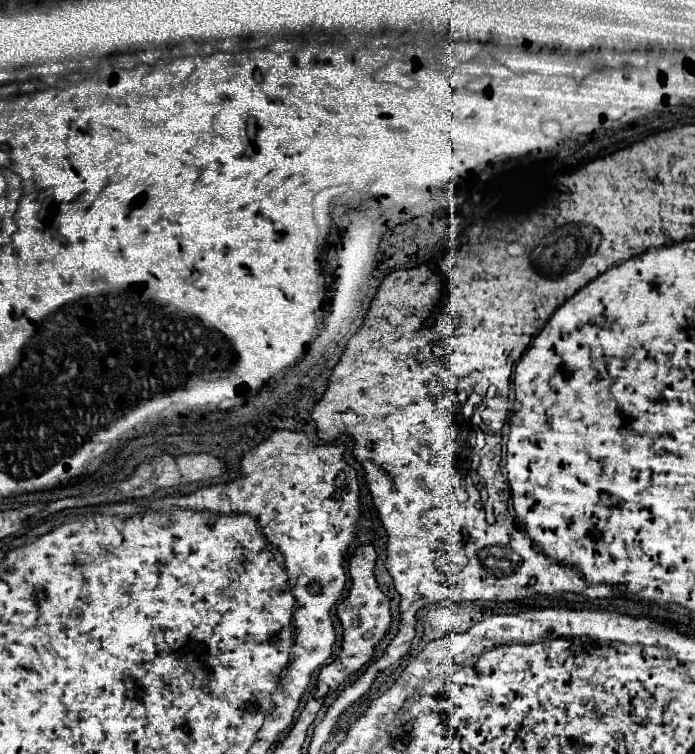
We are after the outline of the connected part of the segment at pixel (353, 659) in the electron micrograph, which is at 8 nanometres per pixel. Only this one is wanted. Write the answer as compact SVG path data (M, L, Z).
M358 546L348 562L348 570L352 576L352 584L348 590L348 596L344 598L344 602L338 606L336 616L342 622L344 628L344 636L342 636L342 652L336 656L334 662L330 662L327 666L321 668L319 673L319 681L326 681L330 691L335 691L352 672L360 670L374 652L374 646L380 642L380 638L388 632L390 626L390 602L386 598L384 592L380 592L376 578L374 578L374 560L376 560L376 552L372 550L372 546Z

